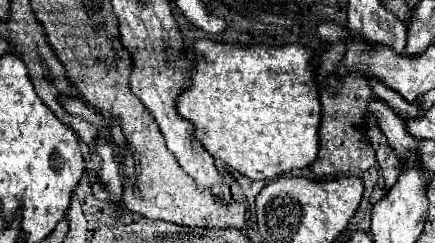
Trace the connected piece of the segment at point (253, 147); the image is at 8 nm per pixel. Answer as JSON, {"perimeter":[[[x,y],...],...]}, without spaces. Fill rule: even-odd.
{"perimeter":[[[201,40],[195,42],[195,54],[197,58],[197,68],[191,74],[191,86],[187,86],[179,96],[177,96],[177,114],[185,120],[189,120],[195,126],[193,140],[199,142],[215,160],[223,160],[229,168],[253,178],[253,180],[273,180],[275,176],[281,176],[289,170],[295,168],[305,168],[317,158],[319,150],[319,120],[321,120],[321,104],[319,104],[319,94],[317,86],[313,80],[313,68],[311,68],[311,58],[315,56],[313,48],[307,46],[295,46],[295,44],[285,44],[285,46],[241,46],[241,44],[225,44],[225,42],[213,42],[213,40]]]}

